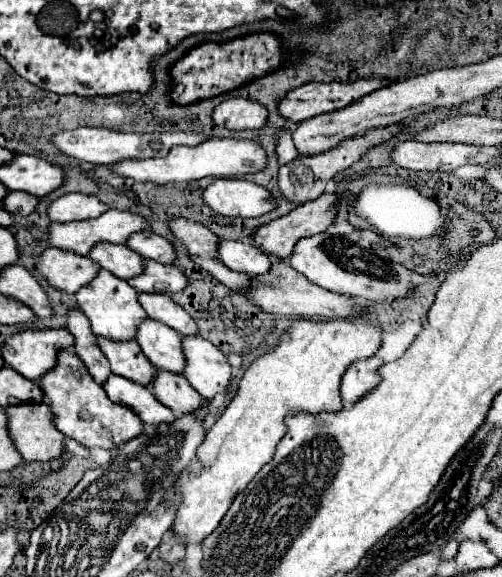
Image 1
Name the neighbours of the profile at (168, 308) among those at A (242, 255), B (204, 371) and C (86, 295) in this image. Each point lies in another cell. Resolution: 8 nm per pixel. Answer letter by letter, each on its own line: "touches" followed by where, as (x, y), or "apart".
A: apart
B: touches (189, 334)
C: touches (141, 306)

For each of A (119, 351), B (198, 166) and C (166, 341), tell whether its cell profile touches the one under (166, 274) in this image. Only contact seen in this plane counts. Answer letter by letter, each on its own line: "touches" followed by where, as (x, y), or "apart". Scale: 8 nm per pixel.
A: apart
B: apart
C: apart

